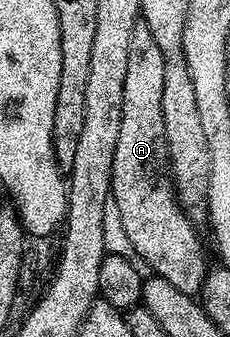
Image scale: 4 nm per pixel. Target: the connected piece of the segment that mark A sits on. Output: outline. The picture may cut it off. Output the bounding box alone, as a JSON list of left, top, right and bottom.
[111,21,209,296]

